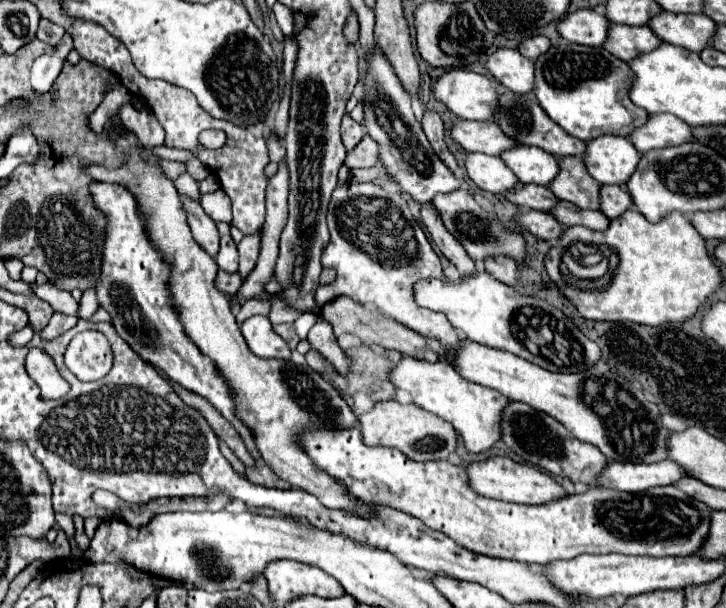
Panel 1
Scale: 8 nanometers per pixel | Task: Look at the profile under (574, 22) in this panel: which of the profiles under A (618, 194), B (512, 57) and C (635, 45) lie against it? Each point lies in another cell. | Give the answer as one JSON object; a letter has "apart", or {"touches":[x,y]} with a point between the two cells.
{"A":"apart","B":"apart","C":{"touches":[607,35]}}

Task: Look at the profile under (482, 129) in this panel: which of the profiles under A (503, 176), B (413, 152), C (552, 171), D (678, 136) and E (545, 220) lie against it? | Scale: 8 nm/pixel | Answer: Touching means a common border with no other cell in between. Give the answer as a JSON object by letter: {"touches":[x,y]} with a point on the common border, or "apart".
{"A":{"touches":[484,153]},"B":"apart","C":{"touches":[509,148]},"D":"apart","E":"apart"}

